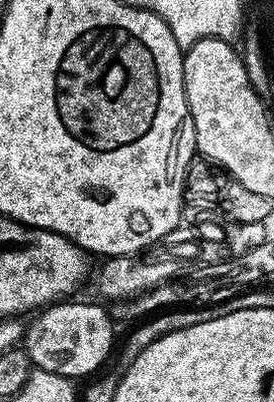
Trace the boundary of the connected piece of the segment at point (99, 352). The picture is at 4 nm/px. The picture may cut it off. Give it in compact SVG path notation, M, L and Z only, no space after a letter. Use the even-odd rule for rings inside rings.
M63 299L45 306L35 316L39 317L31 325L25 326L24 348L33 368L52 371L67 379L86 376L89 378L103 368L101 365L106 360L105 365L111 360L112 350L115 348L115 322L101 304L90 299L78 300Z

